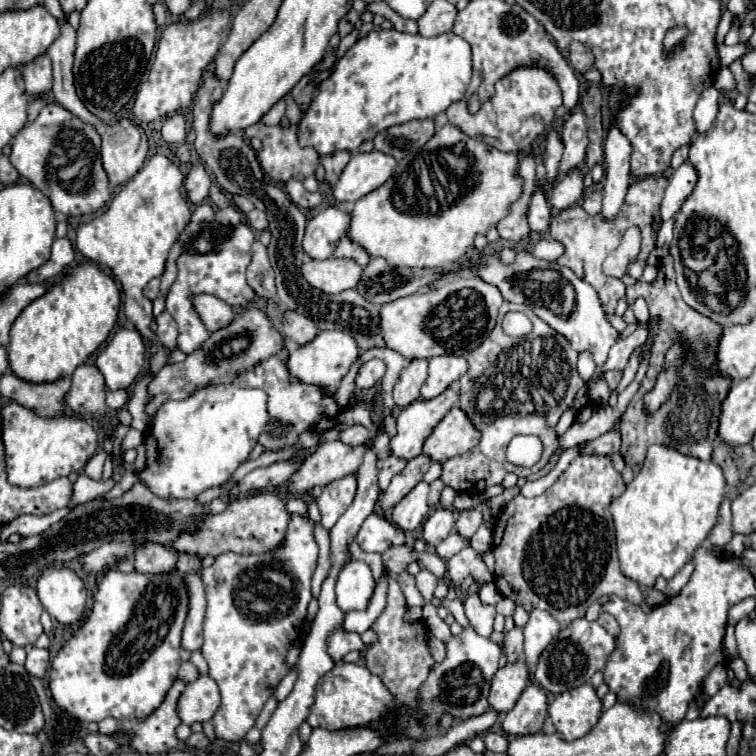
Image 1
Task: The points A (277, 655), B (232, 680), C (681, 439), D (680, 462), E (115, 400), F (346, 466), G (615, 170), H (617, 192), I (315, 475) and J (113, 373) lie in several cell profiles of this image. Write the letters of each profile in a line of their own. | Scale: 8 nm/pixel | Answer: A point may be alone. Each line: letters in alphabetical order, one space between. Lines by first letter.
A B
C
D
E
F I
G H
J

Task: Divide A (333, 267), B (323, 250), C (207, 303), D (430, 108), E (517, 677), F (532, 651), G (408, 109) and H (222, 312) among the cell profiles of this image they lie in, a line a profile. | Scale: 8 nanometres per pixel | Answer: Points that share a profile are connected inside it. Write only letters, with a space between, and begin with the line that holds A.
A
B
C H
D G
E
F

